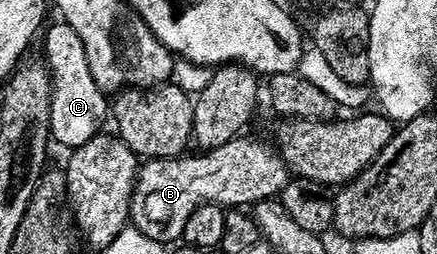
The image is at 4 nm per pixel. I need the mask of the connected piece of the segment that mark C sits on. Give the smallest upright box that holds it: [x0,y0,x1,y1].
[42,19,109,150]

